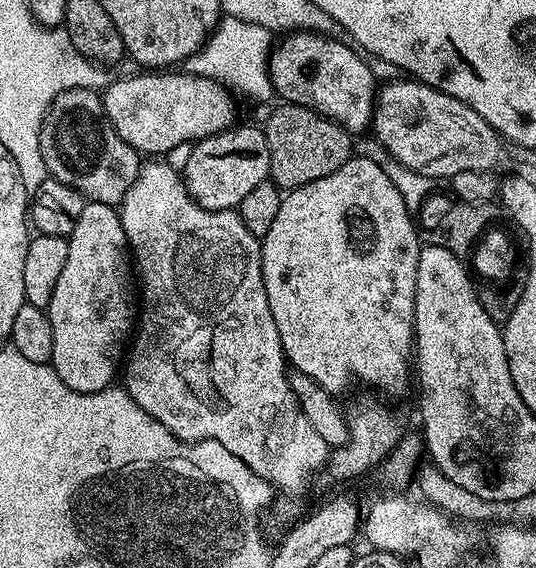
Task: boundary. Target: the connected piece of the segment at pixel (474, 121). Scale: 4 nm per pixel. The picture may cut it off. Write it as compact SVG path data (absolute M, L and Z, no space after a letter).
M416 80L404 81L386 81L378 89L377 104L373 108L371 134L385 145L388 157L407 169L434 180L452 180L459 172L492 171L492 166L501 158L503 139L491 128L491 124L487 124L487 120L483 120L483 116L479 116L479 112L475 112L467 104L455 100L455 96L447 96Z

